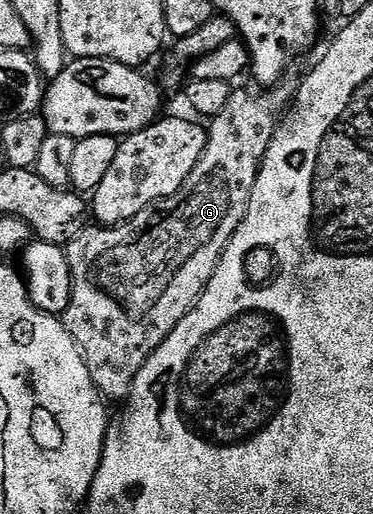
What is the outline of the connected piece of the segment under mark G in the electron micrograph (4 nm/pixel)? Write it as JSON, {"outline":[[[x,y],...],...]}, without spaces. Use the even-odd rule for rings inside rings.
{"outline":[[[283,81],[270,89],[254,90],[232,90],[229,97],[229,105],[225,105],[225,109],[221,109],[221,113],[210,120],[207,133],[207,148],[201,157],[201,161],[193,169],[193,173],[187,179],[187,184],[175,195],[170,195],[168,199],[162,199],[156,203],[150,203],[148,207],[141,209],[141,213],[137,213],[137,217],[133,217],[128,223],[120,223],[117,227],[90,226],[86,231],[78,235],[72,243],[66,244],[65,250],[72,271],[72,297],[67,310],[61,315],[61,318],[65,326],[67,326],[67,332],[73,336],[75,343],[83,351],[83,359],[87,363],[89,373],[93,377],[95,388],[99,390],[104,400],[112,401],[111,399],[119,399],[119,401],[123,401],[130,395],[135,378],[141,373],[145,361],[149,361],[149,357],[162,345],[165,337],[169,337],[169,333],[173,333],[175,326],[190,313],[195,307],[195,302],[203,296],[203,291],[209,285],[209,281],[213,277],[213,273],[217,269],[225,249],[231,244],[232,237],[237,233],[237,229],[249,209],[249,201],[253,197],[255,182],[259,176],[259,171],[263,168],[263,159],[267,155],[269,145],[275,139],[281,116],[288,110],[289,104],[294,100],[296,88],[294,86],[290,87],[287,81]]]}

